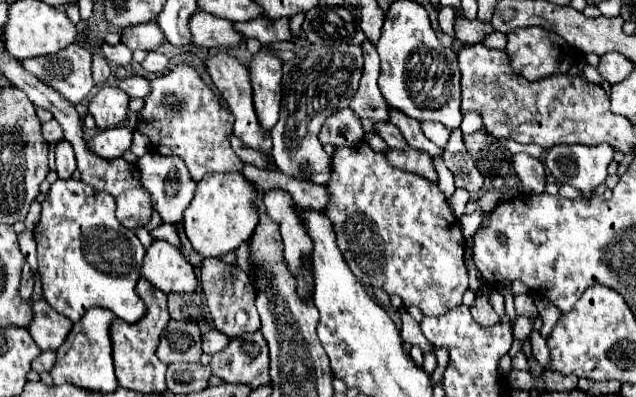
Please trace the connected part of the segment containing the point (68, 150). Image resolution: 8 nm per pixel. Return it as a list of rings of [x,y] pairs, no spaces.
[[[60,140],[56,144],[56,172],[60,178],[72,178],[74,170],[76,170],[74,148],[68,140]]]

